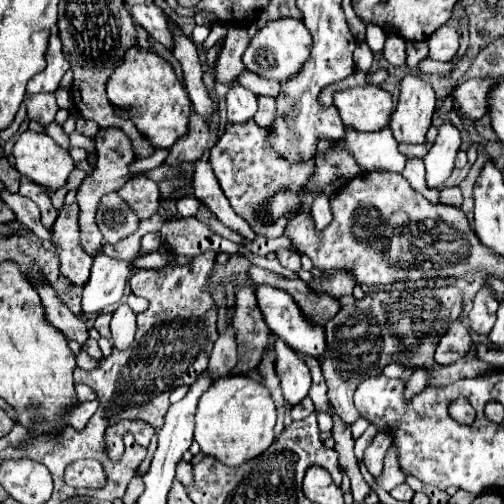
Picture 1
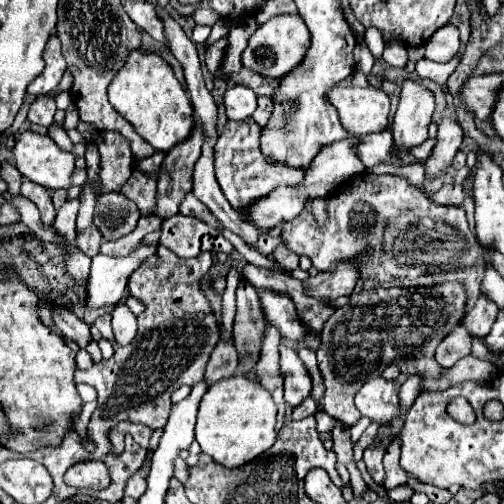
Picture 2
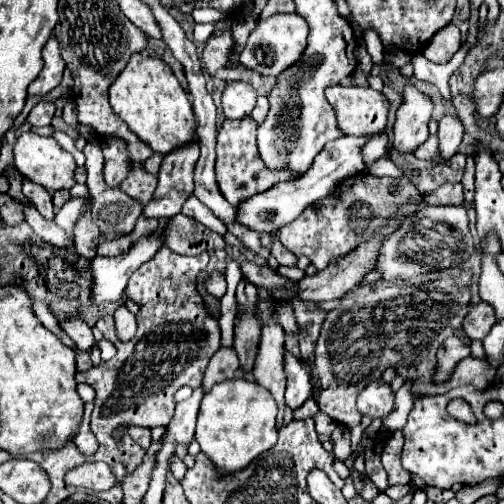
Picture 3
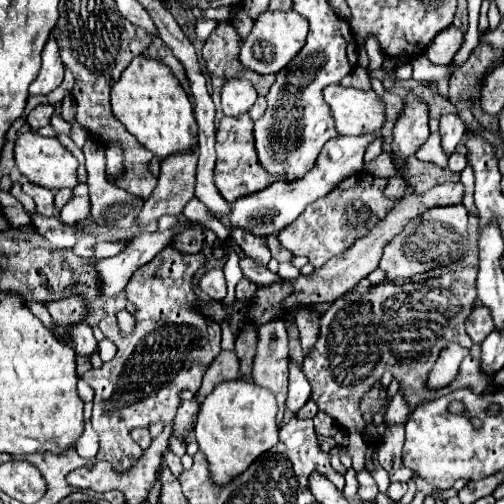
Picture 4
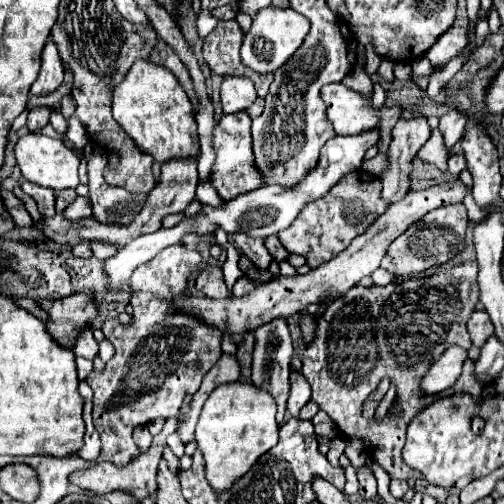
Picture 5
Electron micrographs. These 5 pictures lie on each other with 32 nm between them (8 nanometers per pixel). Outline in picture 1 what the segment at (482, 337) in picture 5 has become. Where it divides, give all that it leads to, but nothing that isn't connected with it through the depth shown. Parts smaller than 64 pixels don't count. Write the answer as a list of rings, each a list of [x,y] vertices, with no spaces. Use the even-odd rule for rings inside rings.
[[[484,284],[478,290],[474,298],[474,306],[468,314],[470,328],[478,334],[488,334],[496,322],[496,310],[498,310],[498,300],[494,298],[494,290]]]

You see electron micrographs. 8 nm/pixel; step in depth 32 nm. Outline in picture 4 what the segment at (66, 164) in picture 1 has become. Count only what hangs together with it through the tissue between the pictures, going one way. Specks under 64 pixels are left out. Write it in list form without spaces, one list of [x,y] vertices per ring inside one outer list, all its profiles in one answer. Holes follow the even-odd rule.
[[[24,132],[18,136],[14,146],[14,158],[16,166],[30,182],[44,186],[48,190],[62,190],[62,188],[74,188],[78,184],[76,158],[56,140],[56,138],[44,138],[36,132]]]

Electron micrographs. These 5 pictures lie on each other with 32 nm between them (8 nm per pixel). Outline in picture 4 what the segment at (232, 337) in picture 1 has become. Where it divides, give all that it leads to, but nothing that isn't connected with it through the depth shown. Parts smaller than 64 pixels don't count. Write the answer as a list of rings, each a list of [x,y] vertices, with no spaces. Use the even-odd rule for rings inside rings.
[[[222,350],[204,374],[204,380],[200,386],[200,400],[204,400],[204,396],[210,394],[216,384],[234,380],[234,378],[238,378],[238,356],[236,356],[236,352]]]

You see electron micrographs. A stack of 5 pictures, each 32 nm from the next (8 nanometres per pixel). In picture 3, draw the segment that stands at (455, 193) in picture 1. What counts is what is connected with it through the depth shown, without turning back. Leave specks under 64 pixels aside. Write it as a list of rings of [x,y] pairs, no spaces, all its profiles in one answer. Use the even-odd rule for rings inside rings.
[[[442,184],[438,190],[434,190],[432,194],[426,194],[424,200],[428,200],[428,204],[450,204],[450,206],[458,206],[464,202],[464,188],[462,184]]]

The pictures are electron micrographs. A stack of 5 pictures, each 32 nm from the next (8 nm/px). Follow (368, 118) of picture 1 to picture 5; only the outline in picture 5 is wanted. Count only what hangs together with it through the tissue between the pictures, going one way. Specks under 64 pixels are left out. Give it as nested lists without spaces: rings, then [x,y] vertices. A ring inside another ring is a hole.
[[[326,84],[322,98],[328,104],[328,118],[340,136],[368,132],[380,126],[380,108],[372,104],[372,96],[364,96],[344,84]]]

